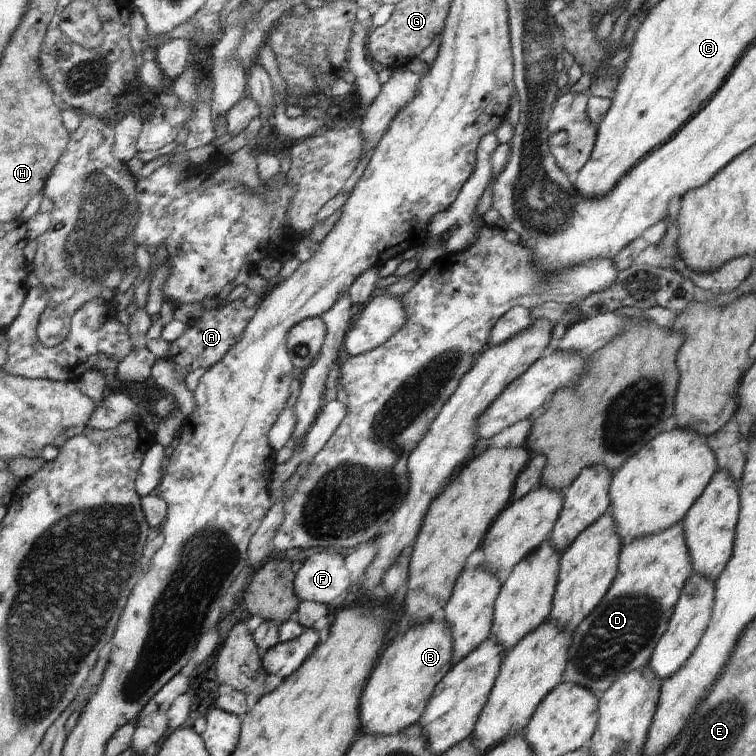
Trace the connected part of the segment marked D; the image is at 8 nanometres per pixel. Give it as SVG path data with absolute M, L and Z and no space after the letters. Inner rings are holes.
M677 521L669 529L637 537L630 543L625 542L614 584L601 604L586 616L573 632L574 642L570 646L564 681L587 687L600 699L602 693L609 690L622 676L649 667L655 647L670 625L671 613L681 596L683 585L693 572L682 521Z

